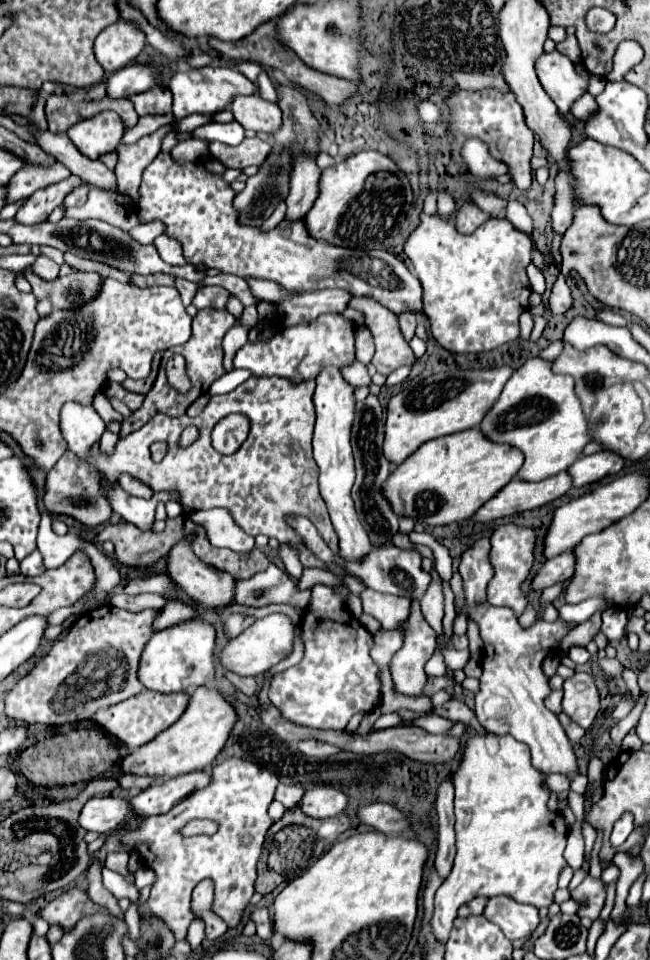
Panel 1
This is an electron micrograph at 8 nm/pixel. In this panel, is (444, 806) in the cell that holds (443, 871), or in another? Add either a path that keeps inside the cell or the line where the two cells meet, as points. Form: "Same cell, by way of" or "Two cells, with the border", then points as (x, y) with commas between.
Same cell, by way of (445, 839)

